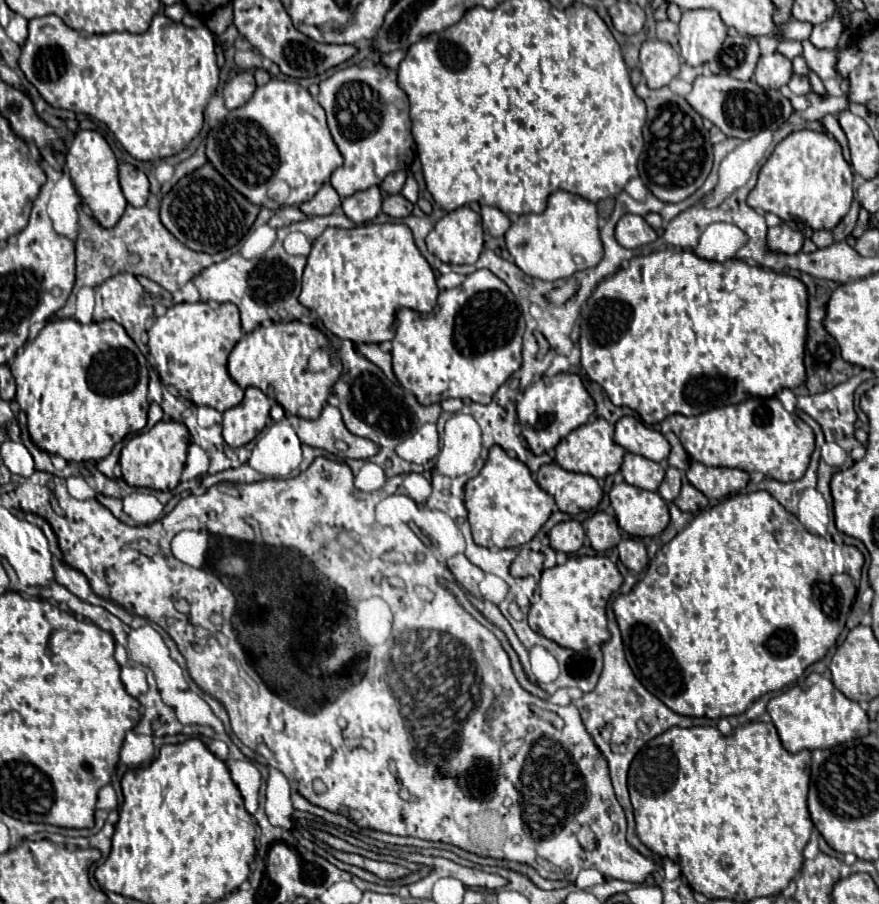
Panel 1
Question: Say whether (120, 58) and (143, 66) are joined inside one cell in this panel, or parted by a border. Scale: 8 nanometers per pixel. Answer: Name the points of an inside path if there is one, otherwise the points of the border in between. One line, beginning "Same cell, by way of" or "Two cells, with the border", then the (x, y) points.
Same cell, by way of (131, 60)

